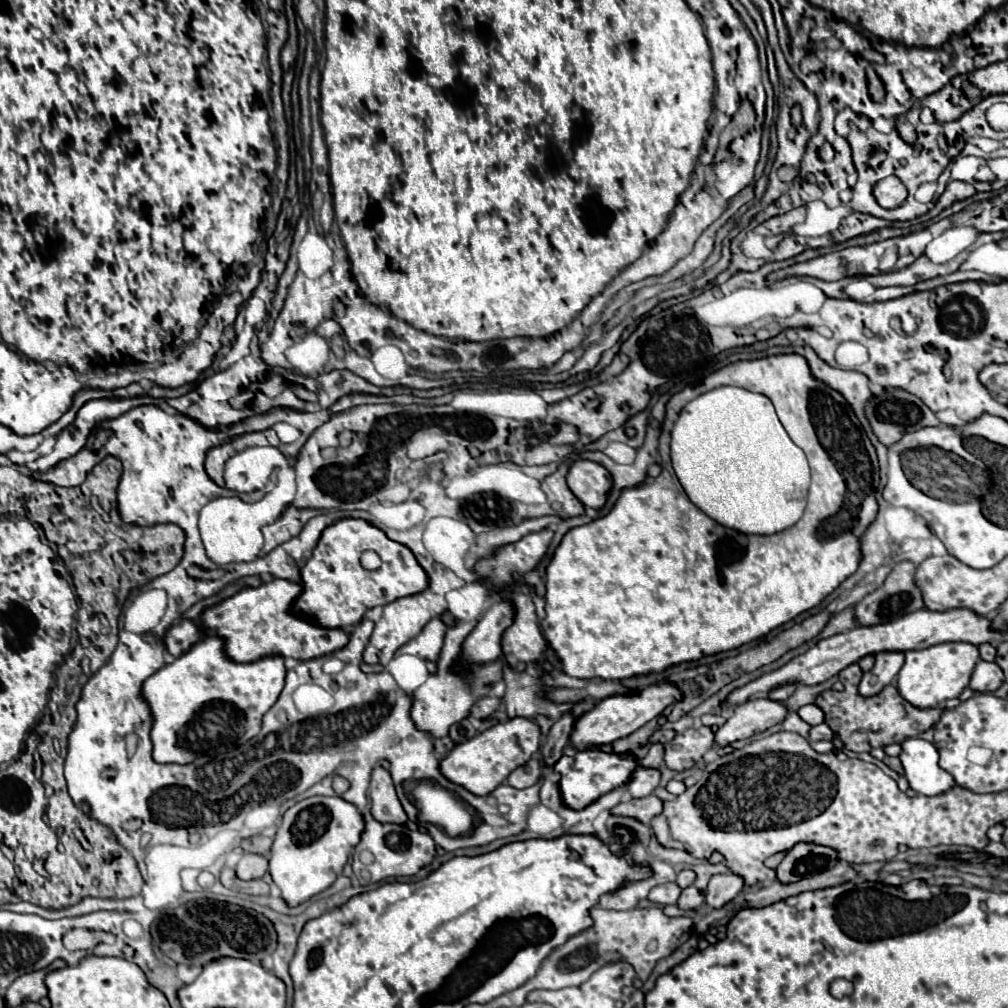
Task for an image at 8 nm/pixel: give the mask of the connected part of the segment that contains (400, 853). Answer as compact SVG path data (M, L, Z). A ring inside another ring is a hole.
M367 815L367 825L361 835L359 845L353 853L352 869L361 881L361 885L379 883L387 877L399 877L399 875L415 875L421 867L429 865L435 857L435 841L421 831L411 831L405 825L395 823L379 823L373 817ZM361 851L369 851L373 855L373 863L363 865L359 859ZM362 873L362 875L361 875Z

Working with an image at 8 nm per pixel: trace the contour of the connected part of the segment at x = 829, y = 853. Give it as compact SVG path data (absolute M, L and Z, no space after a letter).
M797 843L777 867L777 879L781 883L793 883L801 877L823 871L825 867L837 865L839 855L833 847L817 843Z

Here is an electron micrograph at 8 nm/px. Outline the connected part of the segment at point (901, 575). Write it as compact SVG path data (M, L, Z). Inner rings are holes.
M911 561L897 563L885 583L857 603L857 621L861 625L877 625L923 609L925 603L915 583L915 569Z

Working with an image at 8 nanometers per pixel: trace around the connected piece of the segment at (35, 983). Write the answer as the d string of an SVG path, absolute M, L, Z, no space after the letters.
M63 959L53 961L53 965L49 965L49 969L41 969L37 973L27 973L25 977L19 977L17 981L13 981L5 993L5 1001L9 1007L17 1007L23 1001L41 1001L43 997L47 997L47 985L45 985L45 977L47 973L65 967L67 963Z

